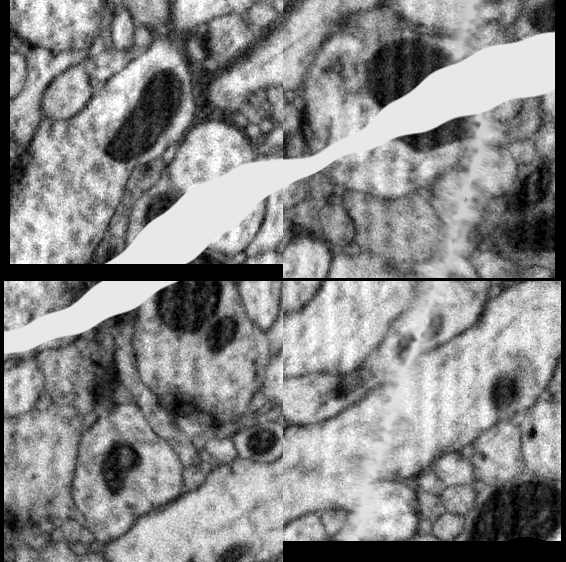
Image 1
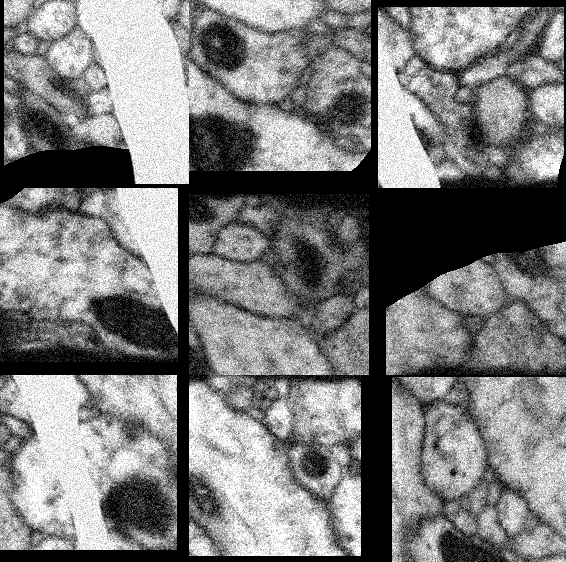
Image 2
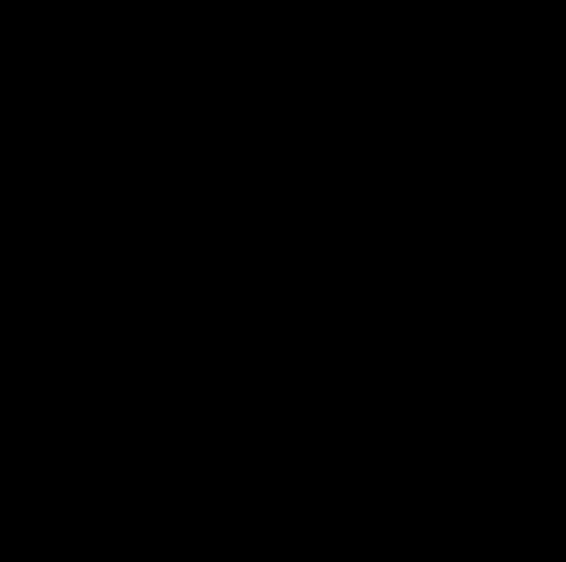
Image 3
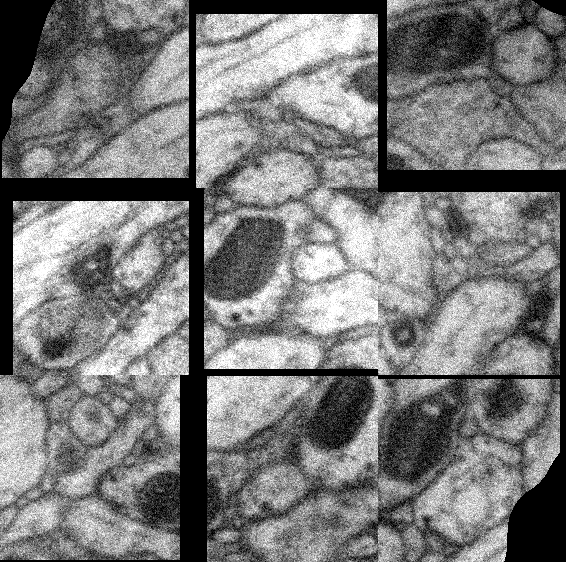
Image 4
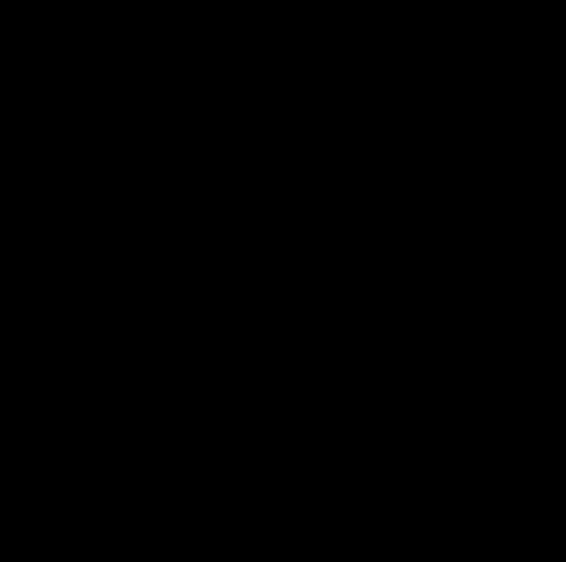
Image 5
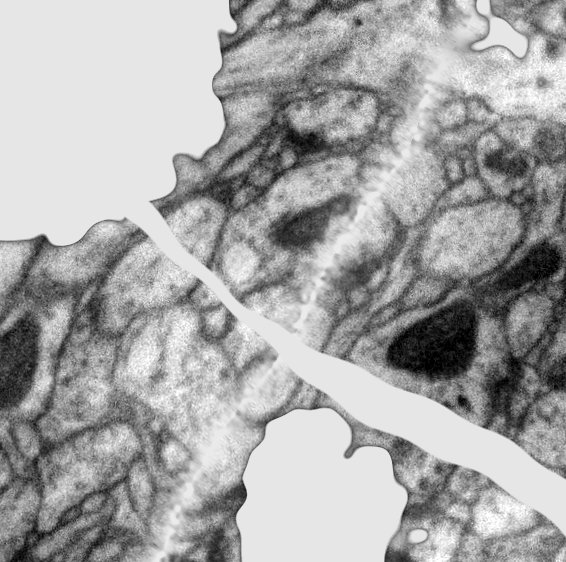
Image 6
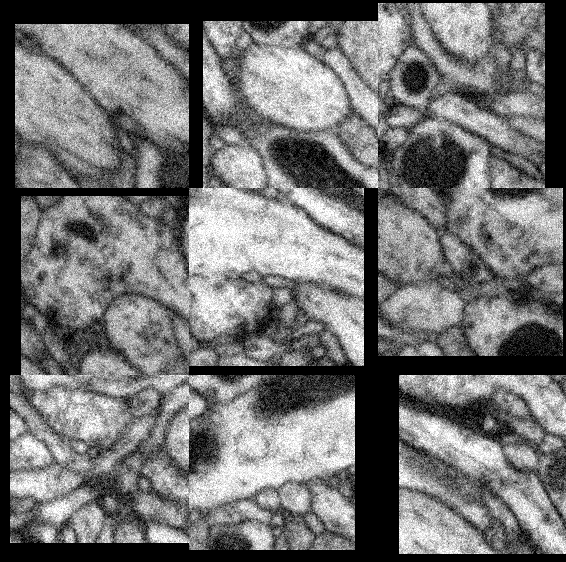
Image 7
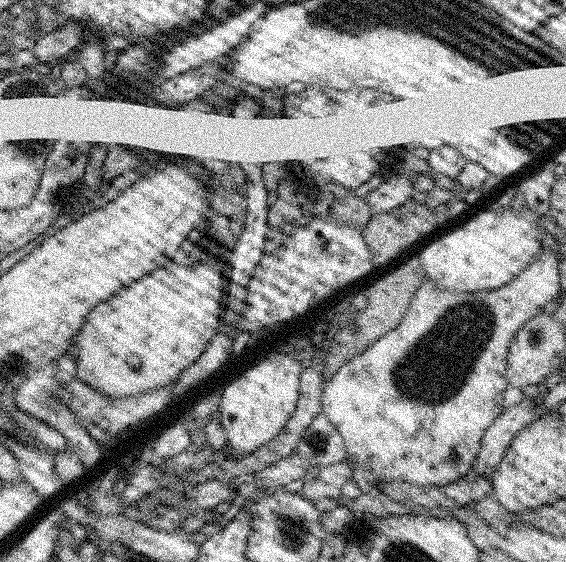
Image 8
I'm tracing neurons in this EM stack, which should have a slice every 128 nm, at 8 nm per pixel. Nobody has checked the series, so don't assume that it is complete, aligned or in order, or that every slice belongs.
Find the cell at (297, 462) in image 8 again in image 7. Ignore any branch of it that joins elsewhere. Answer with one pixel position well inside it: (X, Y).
(460, 110)

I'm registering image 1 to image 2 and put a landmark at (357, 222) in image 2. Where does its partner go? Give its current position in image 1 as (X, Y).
(282, 142)

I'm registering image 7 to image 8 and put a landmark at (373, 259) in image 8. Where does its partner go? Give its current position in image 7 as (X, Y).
(37, 237)

